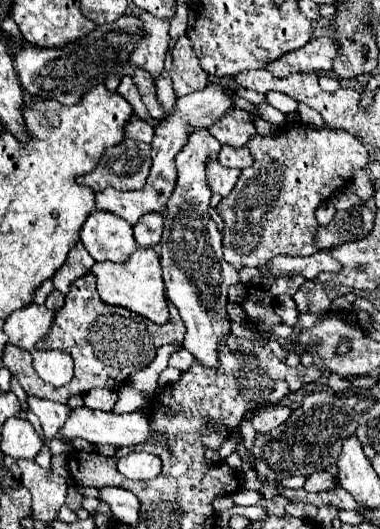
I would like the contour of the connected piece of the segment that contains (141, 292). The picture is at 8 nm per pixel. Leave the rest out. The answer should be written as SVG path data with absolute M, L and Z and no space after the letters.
M140 247L126 263L110 263L102 261L92 267L96 279L98 279L98 293L102 301L110 305L122 305L130 311L136 311L150 321L162 325L170 321L168 315L168 301L166 301L166 291L164 291L164 281L162 281L162 265L160 257L156 255L154 249L144 249Z

